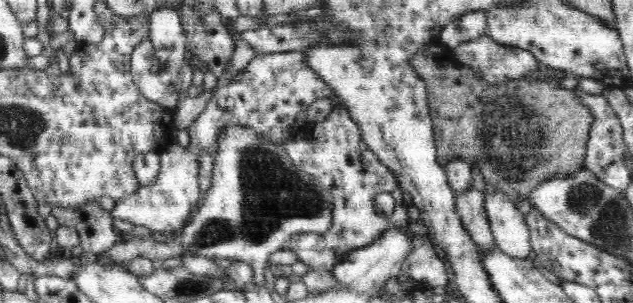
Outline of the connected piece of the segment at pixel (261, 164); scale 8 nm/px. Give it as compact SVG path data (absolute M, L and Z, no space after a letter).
M231 125L219 133L217 156L214 161L213 185L193 215L191 223L179 232L184 253L194 253L214 260L215 257L247 262L252 269L251 283L265 286L263 273L269 255L283 249L285 242L297 233L326 233L333 222L332 196L316 179L305 171L294 168L282 144L271 143L246 125Z

